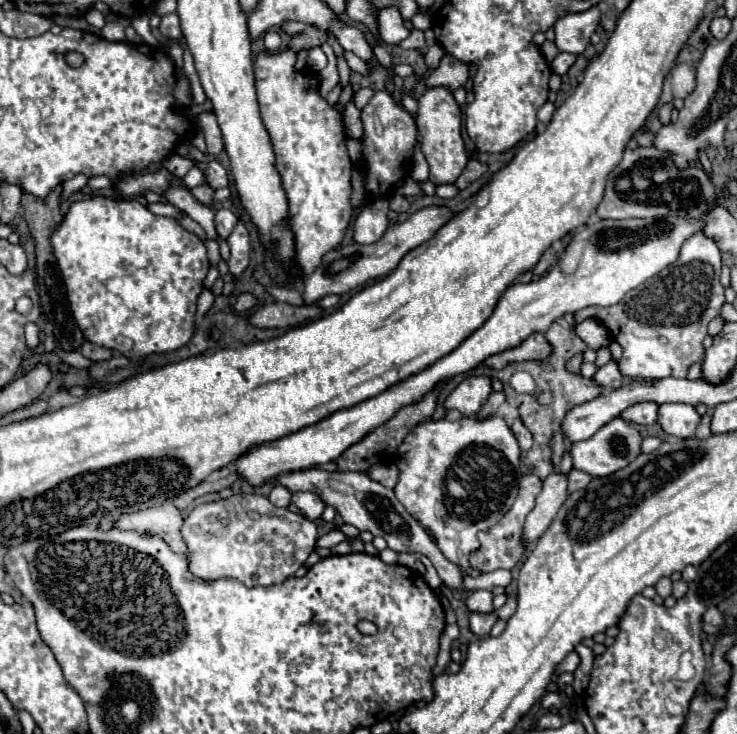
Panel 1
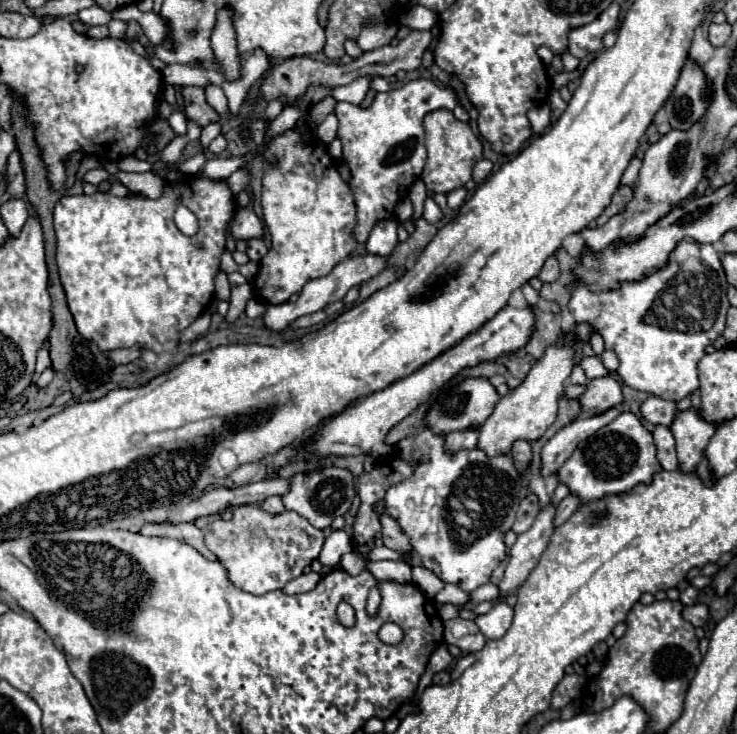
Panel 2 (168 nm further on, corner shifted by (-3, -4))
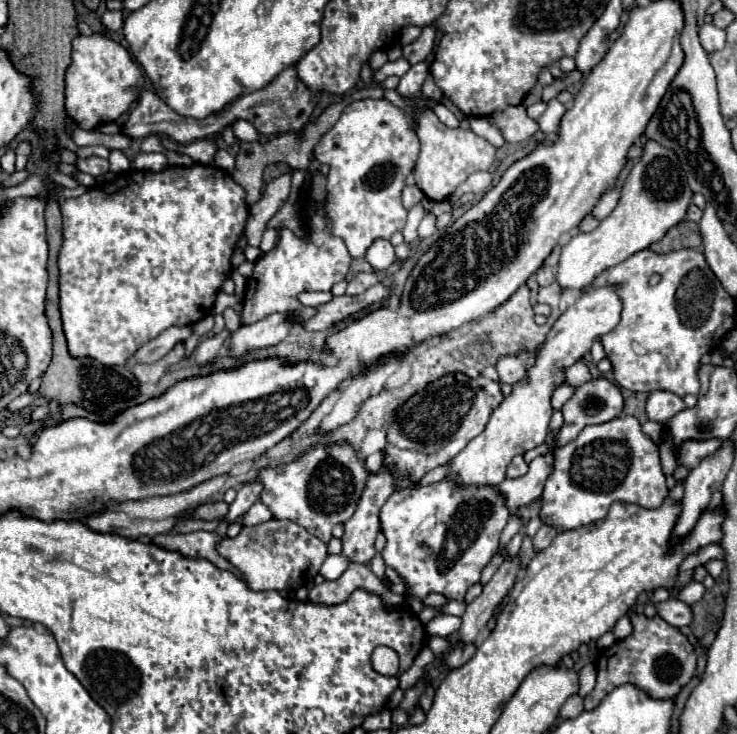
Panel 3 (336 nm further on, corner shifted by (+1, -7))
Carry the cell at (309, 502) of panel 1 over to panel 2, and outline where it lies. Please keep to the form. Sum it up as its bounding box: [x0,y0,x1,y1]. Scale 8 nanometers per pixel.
[281,468,357,530]

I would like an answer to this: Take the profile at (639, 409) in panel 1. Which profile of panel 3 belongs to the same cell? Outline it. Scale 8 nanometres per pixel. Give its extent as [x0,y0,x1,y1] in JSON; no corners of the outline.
[645,391,685,425]

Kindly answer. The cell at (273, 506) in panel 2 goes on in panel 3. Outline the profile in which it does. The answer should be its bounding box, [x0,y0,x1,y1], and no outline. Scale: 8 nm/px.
[243,501,271,525]

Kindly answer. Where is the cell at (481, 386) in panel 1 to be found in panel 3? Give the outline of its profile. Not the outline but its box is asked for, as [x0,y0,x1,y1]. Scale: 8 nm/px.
[385,373,503,489]

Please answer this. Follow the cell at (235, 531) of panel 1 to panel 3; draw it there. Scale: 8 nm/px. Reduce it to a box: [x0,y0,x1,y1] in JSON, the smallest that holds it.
[217,519,327,591]

